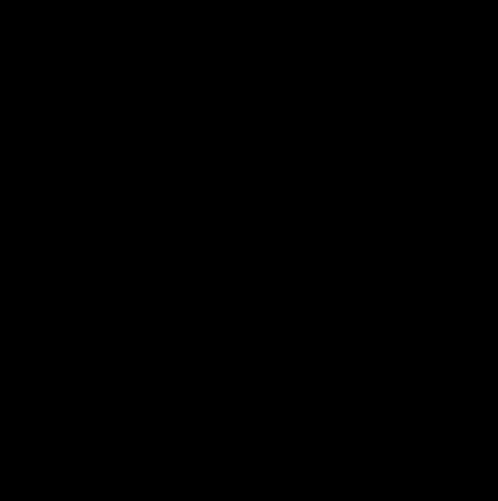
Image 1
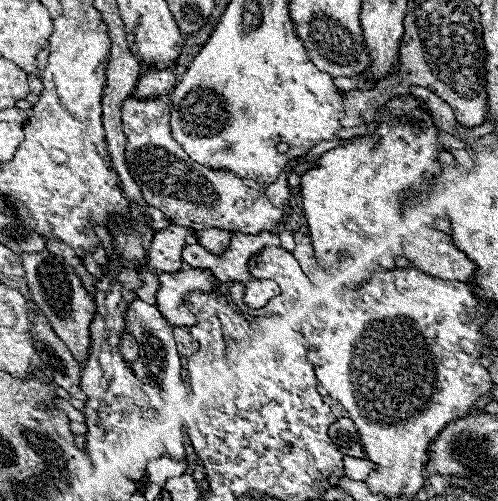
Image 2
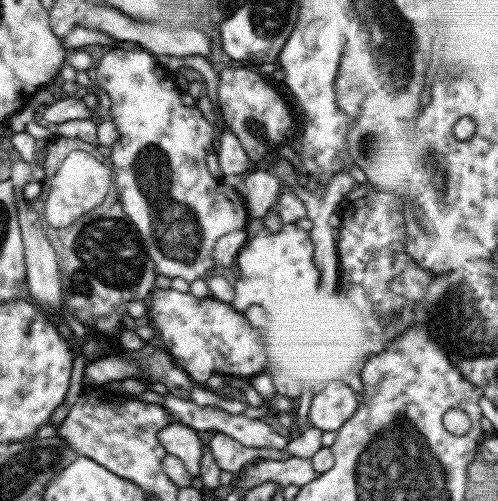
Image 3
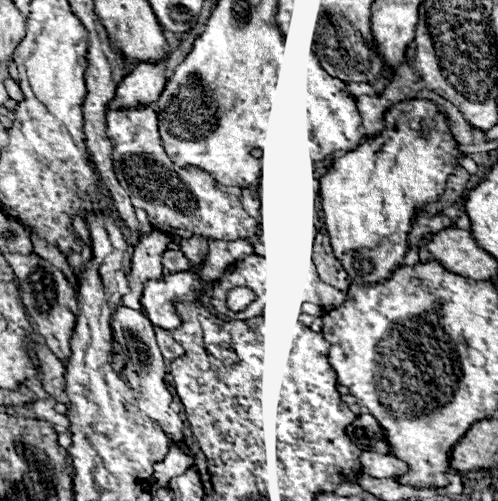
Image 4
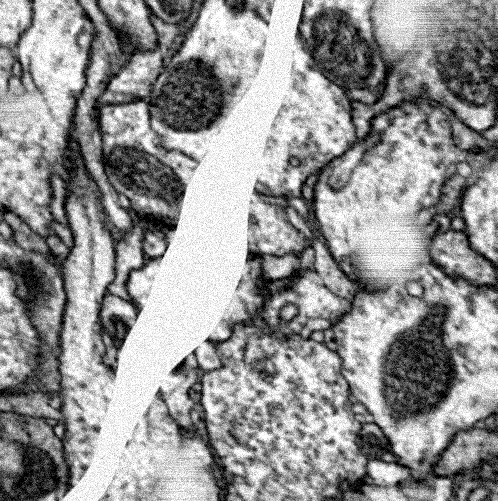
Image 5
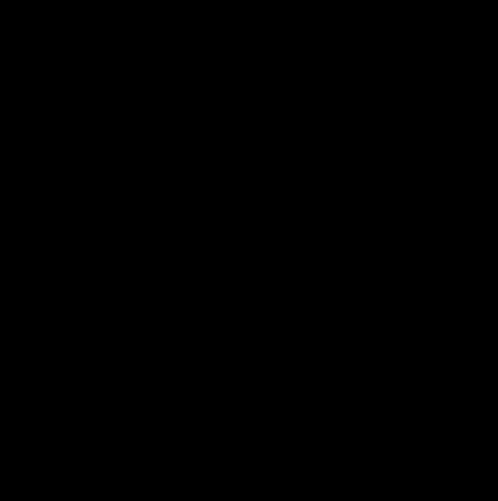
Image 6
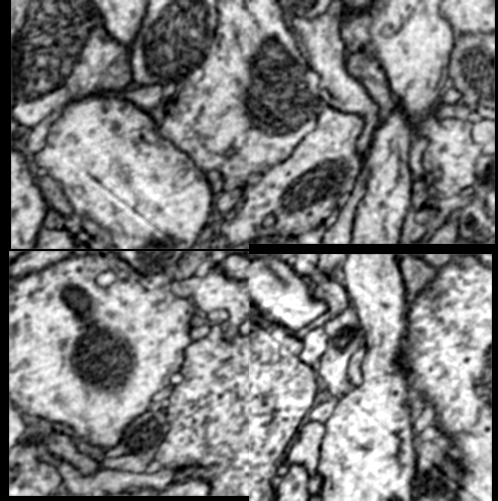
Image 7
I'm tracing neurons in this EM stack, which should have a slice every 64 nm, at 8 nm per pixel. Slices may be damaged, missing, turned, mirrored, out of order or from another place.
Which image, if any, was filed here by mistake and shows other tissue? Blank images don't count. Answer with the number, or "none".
3

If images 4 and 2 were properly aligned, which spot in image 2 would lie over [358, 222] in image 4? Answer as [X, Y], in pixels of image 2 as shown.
[342, 218]

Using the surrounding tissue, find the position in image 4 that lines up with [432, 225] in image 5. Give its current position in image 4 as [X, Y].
[440, 223]

